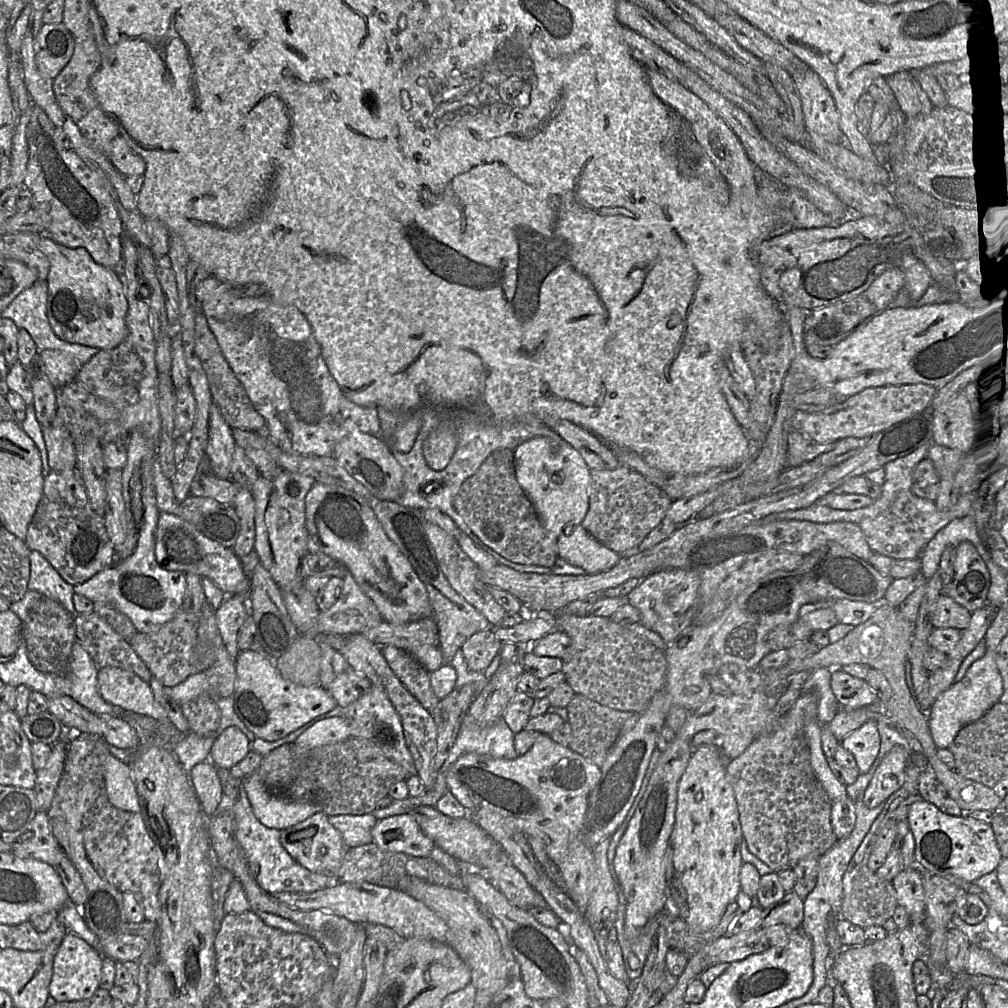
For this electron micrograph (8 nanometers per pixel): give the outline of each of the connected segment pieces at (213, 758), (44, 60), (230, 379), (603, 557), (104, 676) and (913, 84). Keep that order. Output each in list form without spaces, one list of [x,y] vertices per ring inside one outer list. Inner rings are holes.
[[[238,727],[224,729],[213,743],[209,760],[217,767],[230,769],[245,758],[252,742]]]
[[[63,23],[43,24],[34,44],[35,63],[41,75],[52,81],[70,61],[75,41]]]
[[[198,310],[195,316],[194,340],[195,352],[205,371],[212,395],[212,401],[219,407],[225,421],[233,429],[240,428],[266,434],[266,421],[264,417],[255,409],[243,385],[230,368],[216,337],[208,326],[205,315],[200,310]]]
[[[581,524],[568,527],[557,538],[558,557],[596,574],[613,568],[621,555],[593,537]]]
[[[114,666],[100,668],[97,689],[101,697],[112,705],[170,721],[166,710],[154,698],[150,685],[131,671]]]
[[[900,71],[887,78],[901,110],[907,117],[929,114],[934,104],[912,71]]]

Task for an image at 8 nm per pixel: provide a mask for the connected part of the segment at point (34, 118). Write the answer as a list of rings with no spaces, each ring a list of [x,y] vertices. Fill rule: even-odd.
[[[33,101],[30,102],[30,120],[26,129],[28,161],[23,186],[33,197],[33,209],[42,213],[48,238],[68,248],[84,248],[93,260],[103,267],[113,270],[121,278],[123,224],[105,180],[72,150],[64,150],[53,139],[57,128],[47,114]]]

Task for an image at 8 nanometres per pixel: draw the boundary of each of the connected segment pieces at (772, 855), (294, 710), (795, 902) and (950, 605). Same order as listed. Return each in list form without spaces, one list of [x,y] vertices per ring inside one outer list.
[[[809,692],[800,695],[772,732],[756,738],[738,758],[727,760],[725,766],[737,801],[743,837],[748,849],[776,874],[793,870],[806,857],[820,858],[838,842],[831,825],[832,802],[813,771],[810,750],[804,735],[806,725],[817,721],[817,716],[816,694]]]
[[[240,650],[235,666],[234,710],[247,729],[258,738],[267,741],[282,739],[338,706],[328,689],[320,684],[306,687],[284,679],[274,661],[262,652]]]
[[[791,891],[778,902],[763,910],[761,927],[785,925],[794,930],[801,930],[804,915],[803,900]]]
[[[940,595],[931,606],[931,623],[934,629],[952,628],[965,630],[971,613],[945,595]]]

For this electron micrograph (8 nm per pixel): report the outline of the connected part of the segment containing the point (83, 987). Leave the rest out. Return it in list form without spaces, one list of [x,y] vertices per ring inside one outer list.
[[[68,931],[53,959],[49,995],[57,1002],[77,1001],[91,997],[99,989],[103,958],[99,951],[85,940]]]

